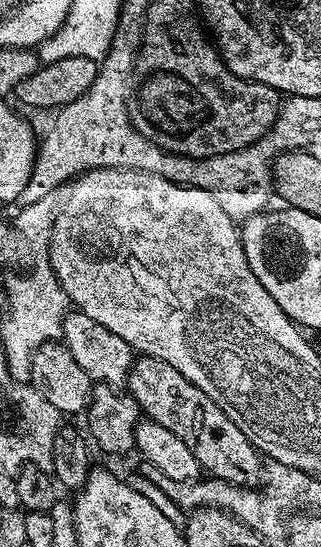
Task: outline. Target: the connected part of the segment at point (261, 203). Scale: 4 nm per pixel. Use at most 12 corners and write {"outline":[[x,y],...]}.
{"outline":[[99,64],[61,106],[21,206],[81,172],[143,170],[206,190],[235,223],[263,212],[272,160],[173,153],[136,131]]}

